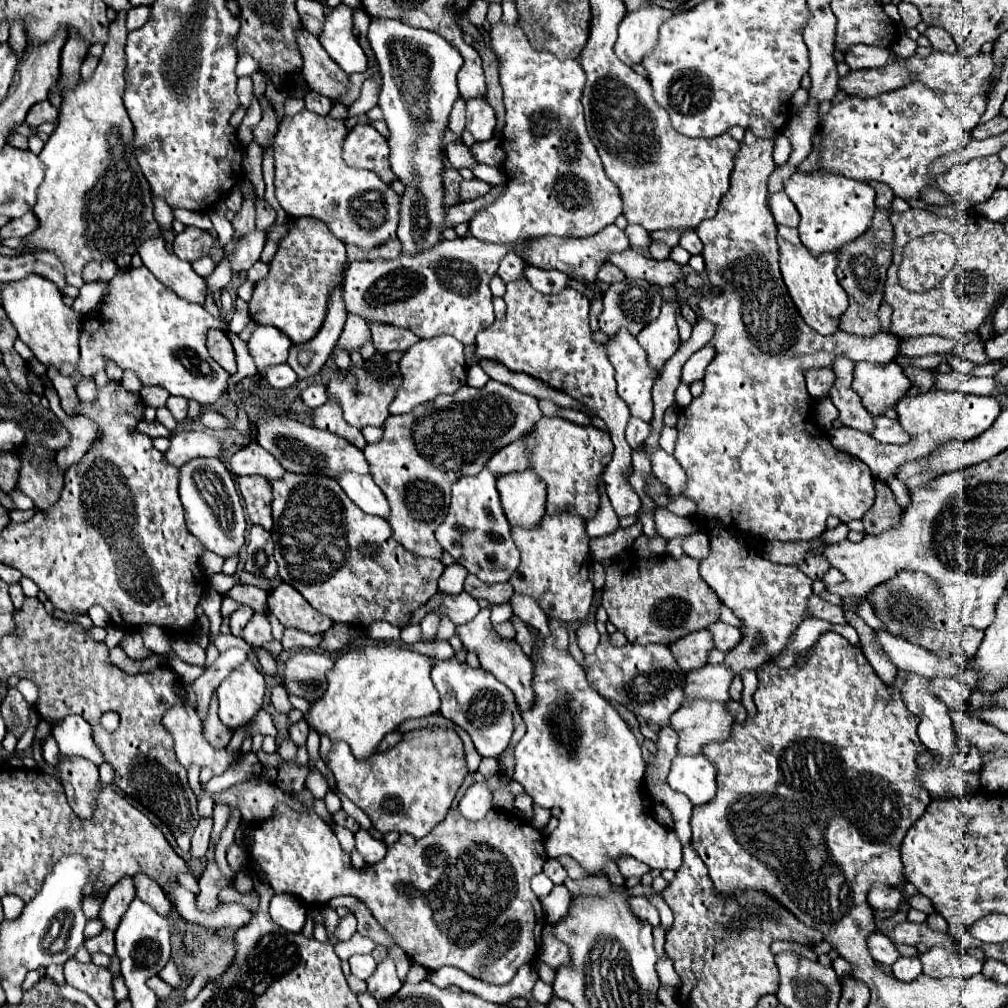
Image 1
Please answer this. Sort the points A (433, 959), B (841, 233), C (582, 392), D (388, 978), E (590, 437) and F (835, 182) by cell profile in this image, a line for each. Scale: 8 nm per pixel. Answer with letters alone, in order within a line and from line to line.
A
B F
C
D
E

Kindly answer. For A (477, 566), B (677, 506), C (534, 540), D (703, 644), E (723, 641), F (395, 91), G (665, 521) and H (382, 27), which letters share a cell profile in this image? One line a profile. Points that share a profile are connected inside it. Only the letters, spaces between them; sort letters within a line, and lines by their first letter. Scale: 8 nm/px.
A
B
C
D
E
F H
G

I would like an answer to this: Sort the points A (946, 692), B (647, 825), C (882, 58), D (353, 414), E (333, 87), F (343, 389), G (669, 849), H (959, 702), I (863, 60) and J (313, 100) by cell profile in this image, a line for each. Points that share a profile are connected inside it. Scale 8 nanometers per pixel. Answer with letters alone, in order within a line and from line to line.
A H
B G
C I
D F
E
J

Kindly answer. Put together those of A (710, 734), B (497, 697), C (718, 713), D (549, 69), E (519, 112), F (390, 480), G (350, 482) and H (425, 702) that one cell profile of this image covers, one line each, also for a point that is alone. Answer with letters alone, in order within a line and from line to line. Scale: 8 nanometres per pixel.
A C
B
D E
F
G
H

